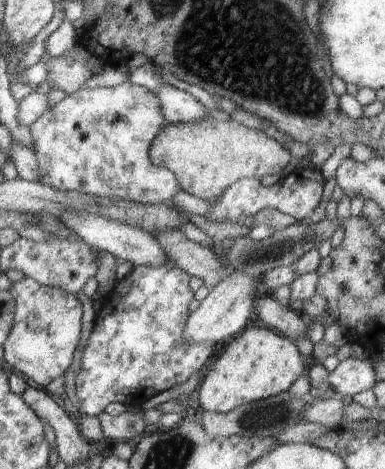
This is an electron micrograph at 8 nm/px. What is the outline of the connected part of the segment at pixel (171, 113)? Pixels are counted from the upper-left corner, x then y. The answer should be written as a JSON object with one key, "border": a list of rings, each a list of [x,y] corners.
{"border":[[[169,83],[161,84],[154,92],[159,96],[163,118],[169,124],[191,124],[197,120],[205,120],[205,117],[209,118],[207,108],[191,93]]]}

